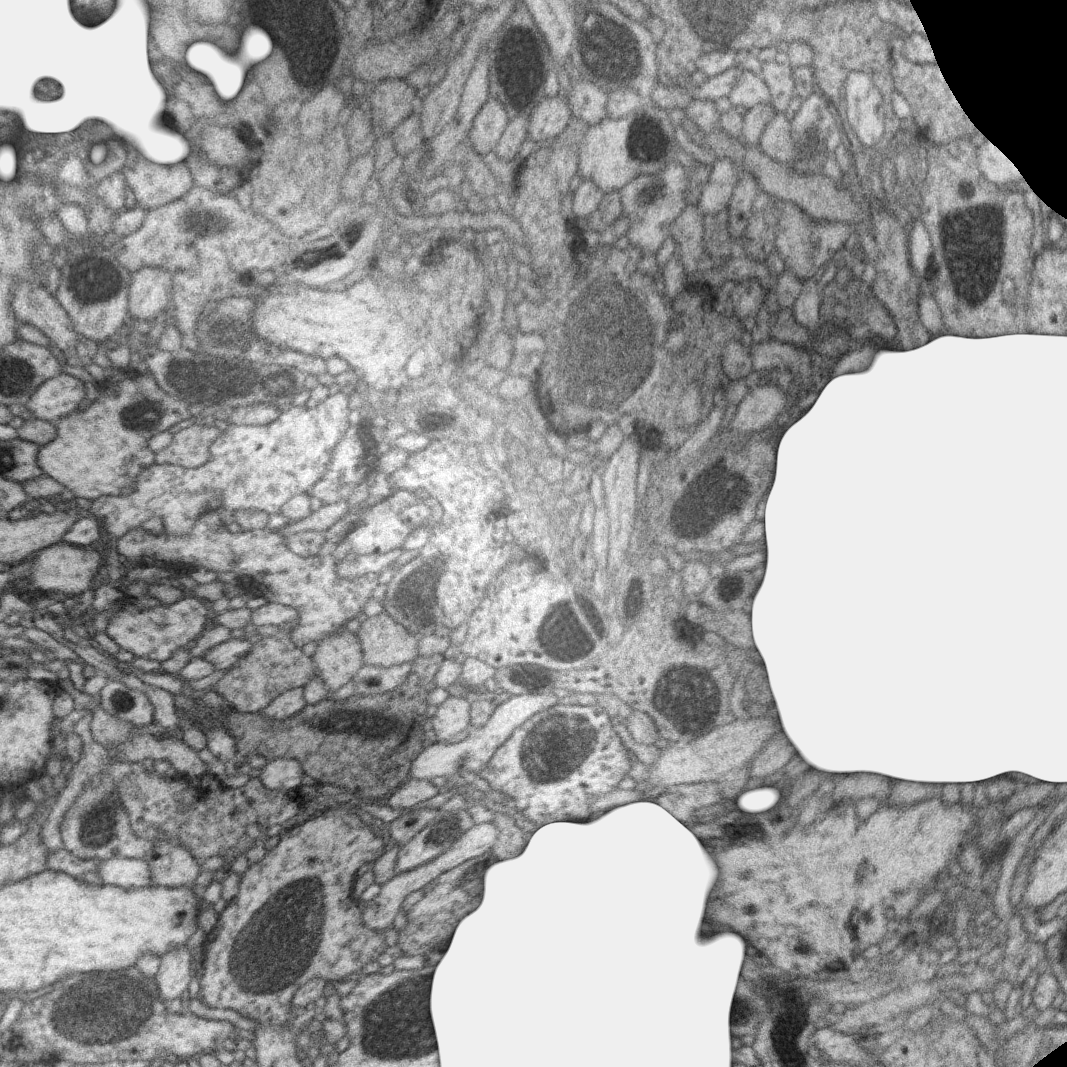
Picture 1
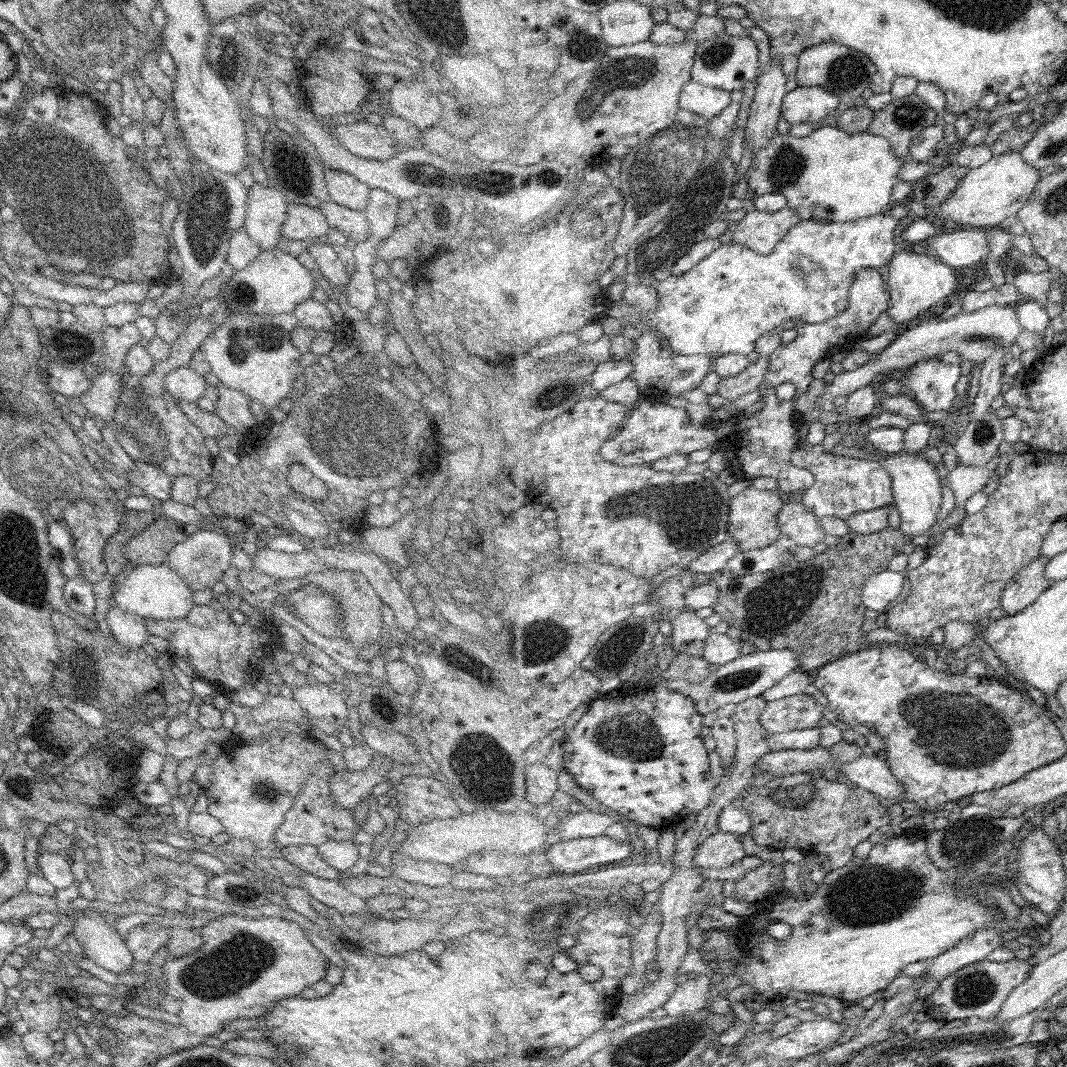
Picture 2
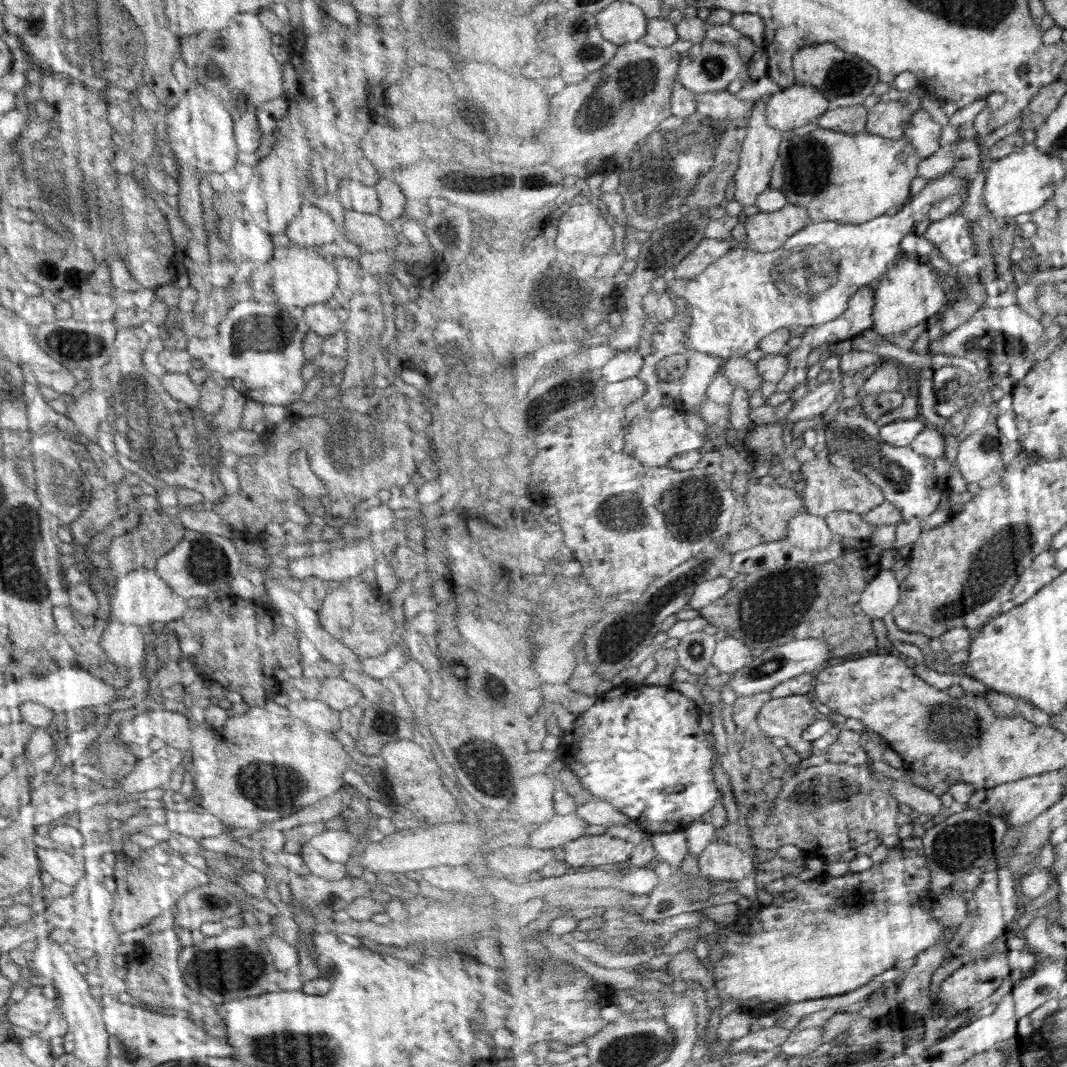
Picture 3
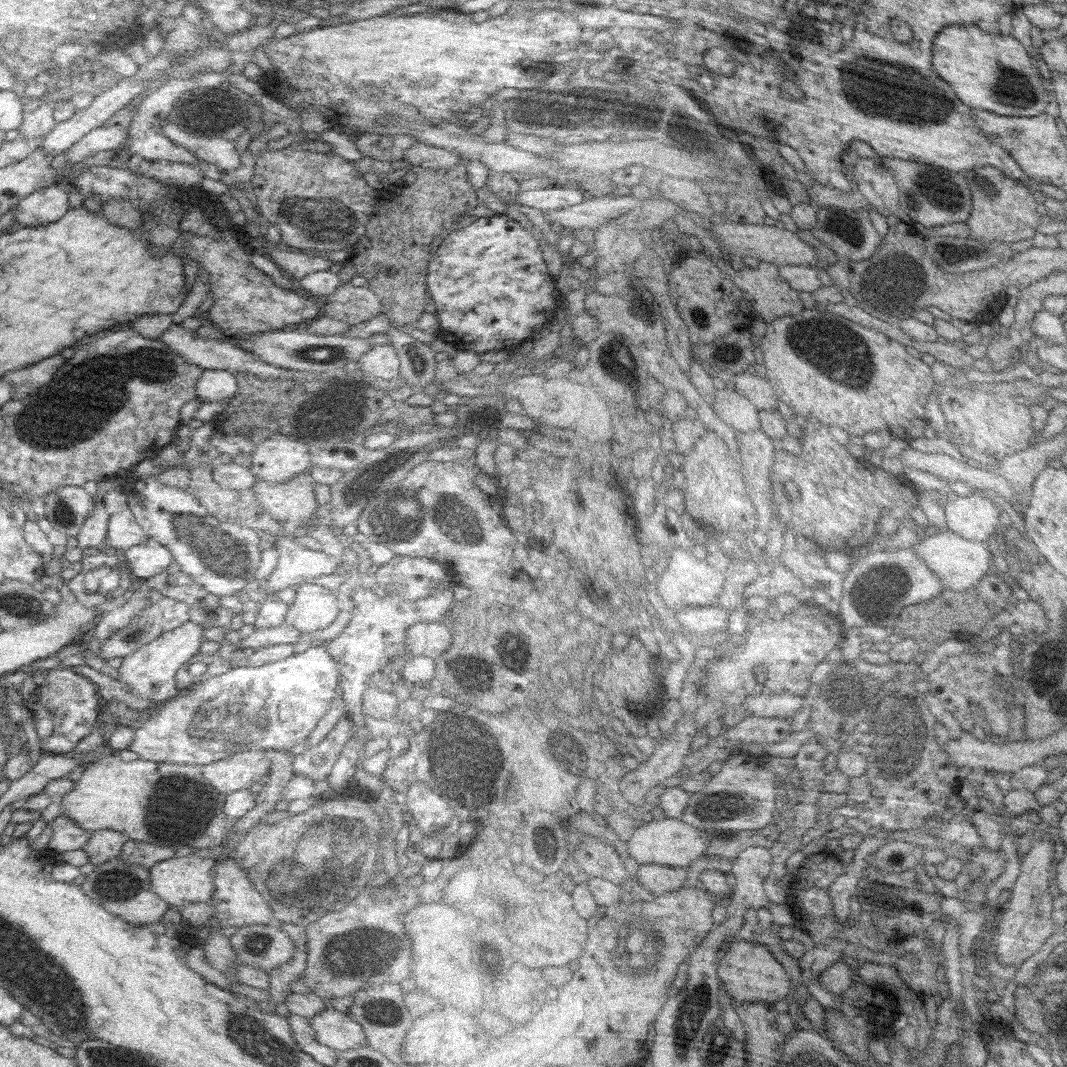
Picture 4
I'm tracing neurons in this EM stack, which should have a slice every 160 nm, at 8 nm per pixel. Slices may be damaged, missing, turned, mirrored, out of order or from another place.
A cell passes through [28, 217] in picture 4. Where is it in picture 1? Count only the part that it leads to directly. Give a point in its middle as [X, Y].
[172, 977]

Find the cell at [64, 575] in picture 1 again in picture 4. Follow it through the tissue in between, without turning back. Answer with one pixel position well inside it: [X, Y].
[148, 671]

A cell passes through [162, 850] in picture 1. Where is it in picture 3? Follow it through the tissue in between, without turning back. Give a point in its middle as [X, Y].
[1045, 570]

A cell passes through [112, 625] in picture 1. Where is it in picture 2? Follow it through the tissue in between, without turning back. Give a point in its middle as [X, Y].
[933, 383]

